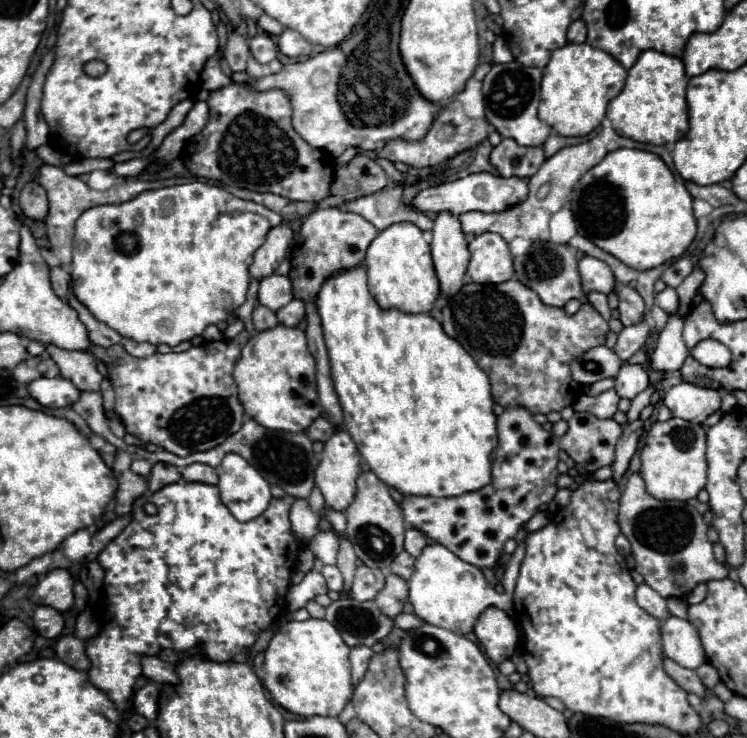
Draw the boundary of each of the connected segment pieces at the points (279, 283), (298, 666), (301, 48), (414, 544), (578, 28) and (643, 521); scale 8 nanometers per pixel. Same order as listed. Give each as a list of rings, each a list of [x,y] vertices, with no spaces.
[[[273,274],[273,276],[267,276],[261,280],[259,304],[277,312],[285,304],[289,304],[289,300],[293,300],[293,292],[291,292],[291,282],[287,276]]]
[[[317,618],[279,626],[265,650],[265,664],[258,669],[257,675],[273,702],[303,718],[339,716],[353,694],[349,646],[333,624]]]
[[[291,28],[283,30],[277,46],[279,46],[281,54],[291,56],[291,58],[307,58],[313,52],[313,44],[307,42],[299,32],[295,32]]]
[[[409,528],[405,532],[405,550],[411,554],[411,556],[419,556],[421,550],[427,546],[427,538],[421,530],[415,530],[415,528]]]
[[[575,20],[575,22],[569,26],[567,40],[569,40],[569,42],[585,42],[585,38],[587,38],[585,22],[583,22],[583,20]]]
[[[639,474],[629,476],[621,494],[619,526],[631,542],[635,570],[663,598],[685,598],[697,584],[721,580],[729,574],[727,566],[713,558],[713,544],[709,546],[707,524],[701,514],[689,502],[661,502],[649,496]]]

